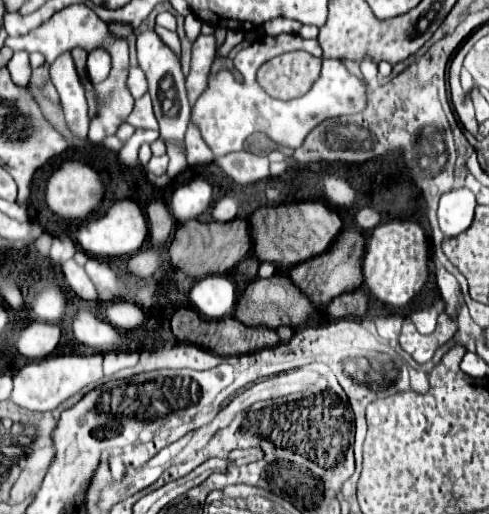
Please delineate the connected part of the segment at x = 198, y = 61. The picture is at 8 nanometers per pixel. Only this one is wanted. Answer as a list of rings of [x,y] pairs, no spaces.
[[[199,35],[193,41],[193,51],[191,51],[191,71],[187,75],[185,87],[187,87],[187,97],[191,107],[195,105],[197,97],[201,91],[205,91],[205,83],[215,57],[215,37],[213,35]]]

